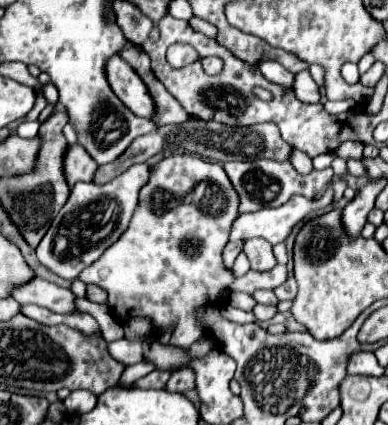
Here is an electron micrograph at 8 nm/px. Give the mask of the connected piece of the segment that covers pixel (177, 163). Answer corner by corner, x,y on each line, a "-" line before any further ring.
197,155
165,157
151,171
127,233
91,267
83,269
79,279
101,285
109,293
111,315
121,323
137,315
149,317
155,323
157,335
175,323
171,343
187,349
205,335
193,319
197,305
221,305
225,289
253,295
257,289
275,289
287,279
287,267
282,264
266,272
251,269
239,279
223,269
221,249
225,239
229,239
237,205
235,189
219,163
203,161

